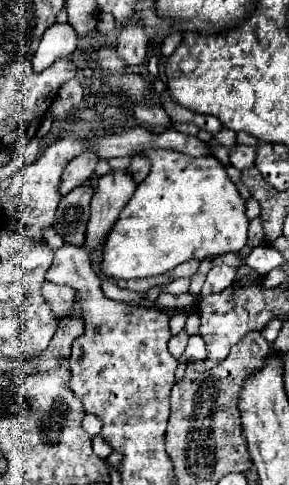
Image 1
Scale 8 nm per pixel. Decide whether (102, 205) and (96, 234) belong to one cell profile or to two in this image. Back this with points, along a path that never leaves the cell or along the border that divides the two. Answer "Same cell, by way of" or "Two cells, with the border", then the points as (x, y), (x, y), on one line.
Same cell, by way of (104, 220)

